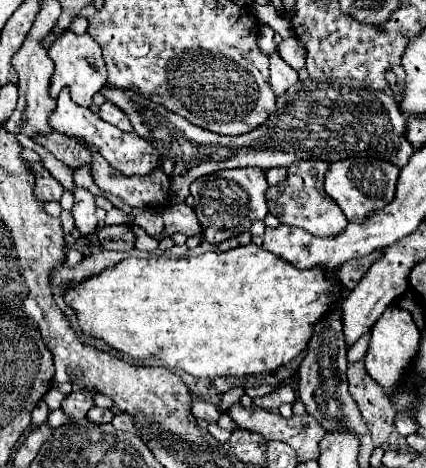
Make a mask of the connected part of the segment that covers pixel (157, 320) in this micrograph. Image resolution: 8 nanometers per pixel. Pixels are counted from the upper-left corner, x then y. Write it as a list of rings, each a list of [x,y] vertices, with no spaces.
[[[254,243],[244,245],[244,247],[236,247],[236,249],[226,251],[226,253],[204,253],[200,257],[190,257],[190,259],[168,259],[168,257],[142,257],[142,259],[136,259],[136,257],[128,257],[122,263],[114,265],[112,269],[106,269],[100,275],[90,277],[84,283],[72,285],[70,289],[64,291],[64,299],[76,311],[78,323],[80,323],[84,333],[104,339],[110,347],[114,347],[114,349],[118,349],[122,353],[128,353],[134,359],[156,357],[164,365],[168,365],[172,369],[186,371],[188,375],[200,377],[200,379],[214,379],[214,377],[222,377],[222,375],[224,377],[258,375],[258,373],[266,373],[266,371],[276,371],[278,367],[290,363],[296,355],[300,355],[308,347],[308,341],[312,337],[312,325],[316,325],[316,321],[320,321],[320,317],[324,313],[328,313],[328,305],[332,305],[332,301],[328,301],[328,297],[340,297],[340,289],[336,289],[336,285],[332,285],[332,281],[328,281],[324,267],[314,267],[310,271],[300,271],[294,265],[290,265],[288,261],[272,255],[270,251],[256,247]]]

